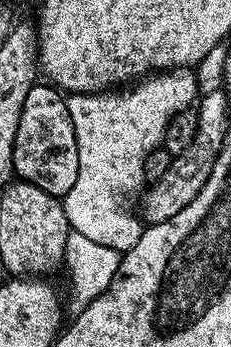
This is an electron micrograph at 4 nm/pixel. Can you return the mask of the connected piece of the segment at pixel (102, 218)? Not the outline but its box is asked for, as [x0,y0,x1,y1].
[62,69,197,255]

